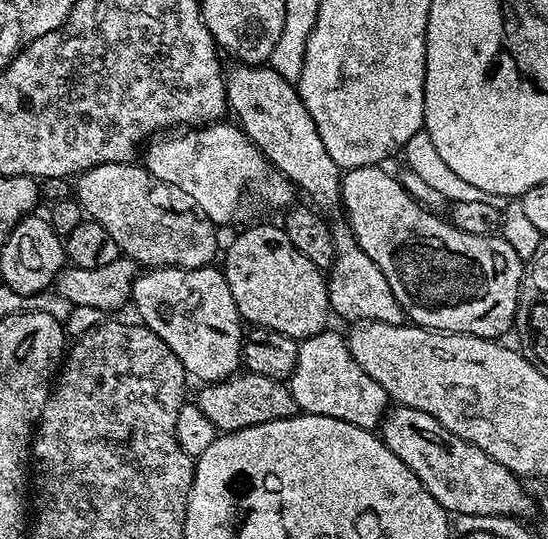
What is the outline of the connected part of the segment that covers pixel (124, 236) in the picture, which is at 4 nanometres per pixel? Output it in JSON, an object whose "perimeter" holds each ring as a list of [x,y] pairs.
{"perimeter":[[[106,162],[100,166],[89,168],[85,173],[78,175],[77,181],[73,186],[73,194],[80,206],[83,207],[83,213],[88,219],[97,224],[101,224],[101,228],[105,228],[105,232],[109,232],[109,236],[113,236],[113,240],[117,240],[117,248],[120,255],[132,258],[136,264],[143,268],[154,268],[156,266],[176,266],[177,268],[201,268],[202,266],[210,266],[216,261],[215,259],[215,230],[216,227],[209,219],[203,217],[202,214],[191,210],[170,210],[167,206],[159,206],[163,202],[163,198],[159,194],[155,194],[155,189],[160,189],[161,184],[148,172],[147,167],[135,162]]]}

